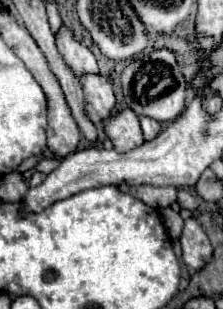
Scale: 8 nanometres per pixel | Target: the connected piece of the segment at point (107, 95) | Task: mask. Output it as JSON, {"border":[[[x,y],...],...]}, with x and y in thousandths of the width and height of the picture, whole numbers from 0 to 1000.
{"border":[[[386,239],[350,252],[368,285],[377,285],[377,330],[386,330],[386,375],[422,395],[448,401],[511,362],[511,298],[502,298],[502,265],[475,246],[448,239]]]}

